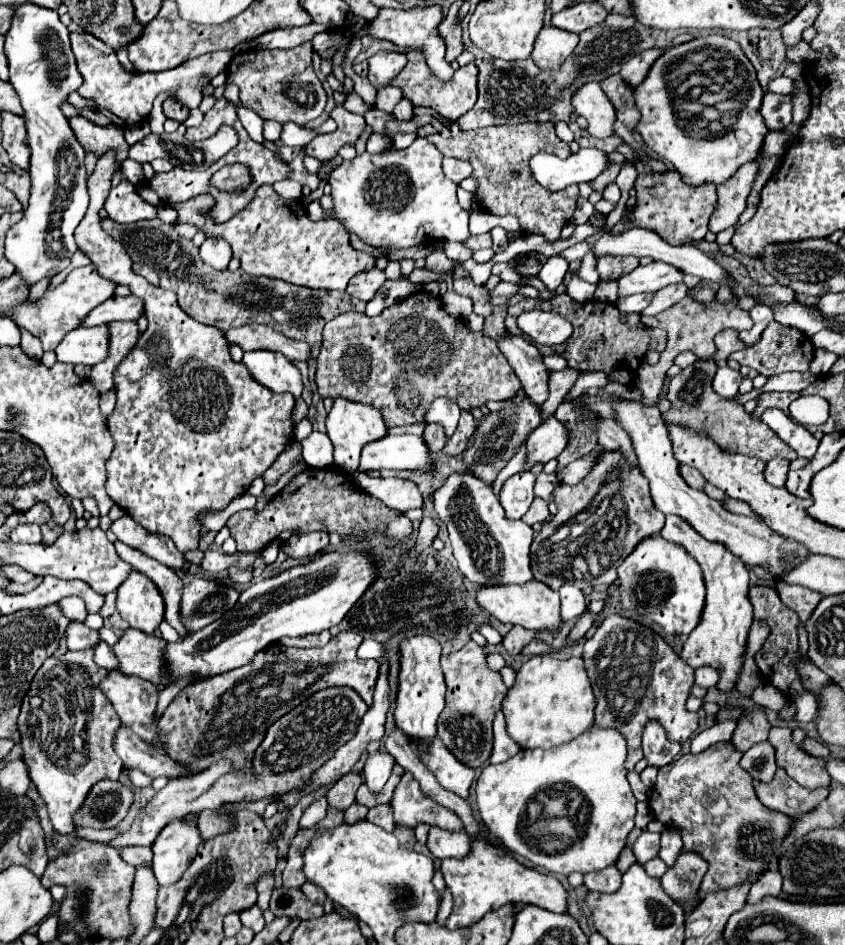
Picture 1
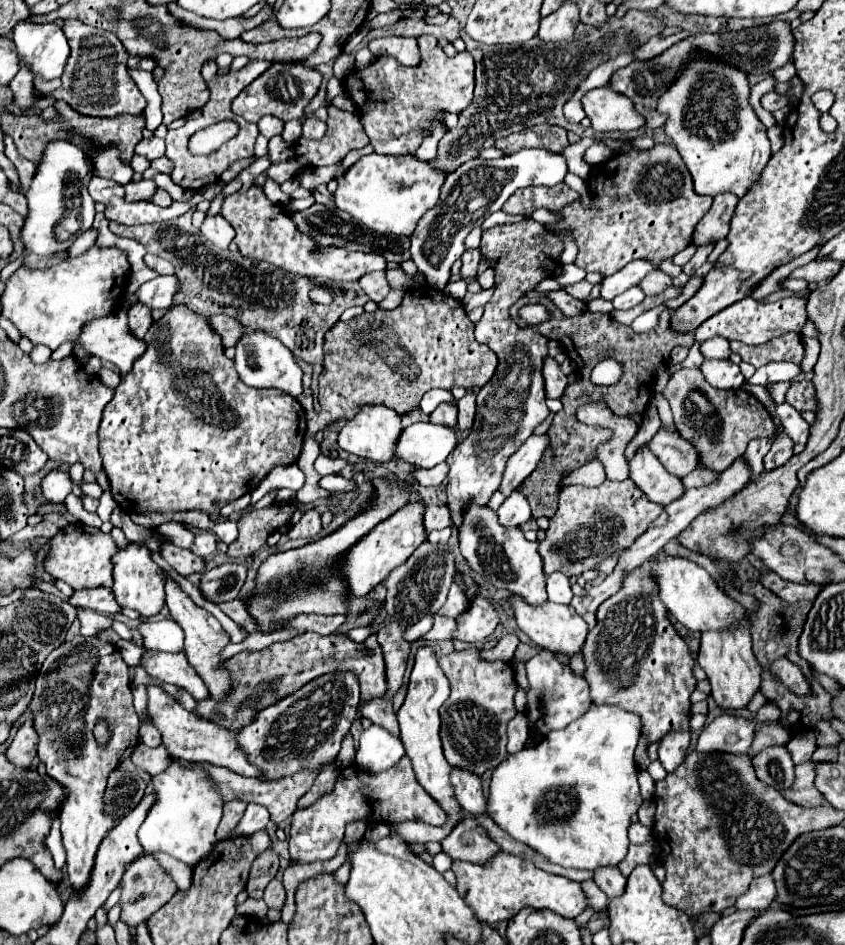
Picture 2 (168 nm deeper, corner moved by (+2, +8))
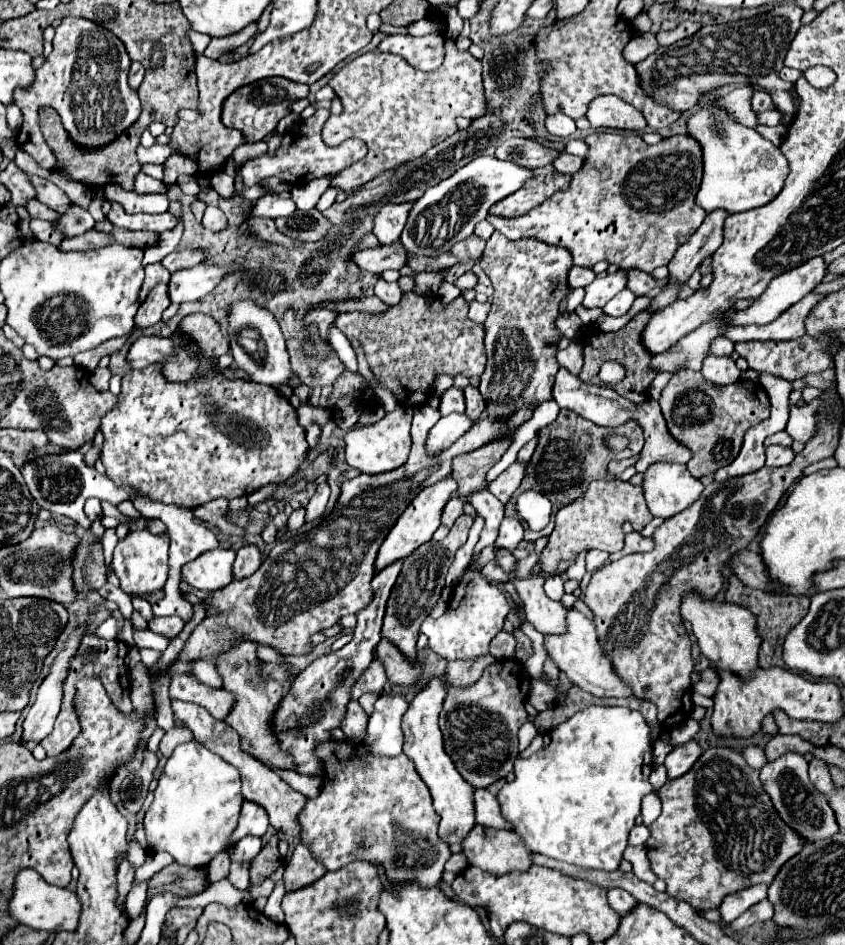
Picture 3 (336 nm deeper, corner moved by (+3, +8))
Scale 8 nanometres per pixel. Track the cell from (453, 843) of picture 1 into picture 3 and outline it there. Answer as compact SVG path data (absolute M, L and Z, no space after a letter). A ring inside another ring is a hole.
M477 824L463 838L461 848L469 864L479 866L493 876L527 870L531 866L531 850L527 850L521 838L511 830L493 830Z

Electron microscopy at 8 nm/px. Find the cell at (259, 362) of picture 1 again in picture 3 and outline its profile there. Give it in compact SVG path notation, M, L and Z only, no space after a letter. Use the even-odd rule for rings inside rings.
M251 300L235 302L229 310L229 344L231 344L231 354L235 358L237 368L245 370L249 374L249 380L267 384L267 386L291 384L293 370L291 370L289 352L285 346L285 338L279 330L277 320L269 310L257 306Z

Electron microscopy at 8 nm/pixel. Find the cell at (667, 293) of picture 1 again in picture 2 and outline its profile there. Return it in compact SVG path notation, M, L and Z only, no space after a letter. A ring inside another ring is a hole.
M652 270L650 274L644 276L644 280L638 284L646 296L654 296L662 290L666 290L672 284L672 278L668 274L664 274L662 270Z

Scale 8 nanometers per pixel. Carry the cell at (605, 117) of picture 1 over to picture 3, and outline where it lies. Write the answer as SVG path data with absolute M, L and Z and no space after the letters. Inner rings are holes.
M599 96L589 104L587 120L593 128L621 128L643 130L647 126L641 112L617 96Z

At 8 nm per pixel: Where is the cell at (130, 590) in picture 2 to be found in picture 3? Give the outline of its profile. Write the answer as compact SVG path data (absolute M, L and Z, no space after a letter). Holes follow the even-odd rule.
M133 530L129 532L113 552L113 572L119 578L121 590L129 596L151 596L155 592L161 592L167 582L167 558L169 558L169 536L155 536L149 530Z

